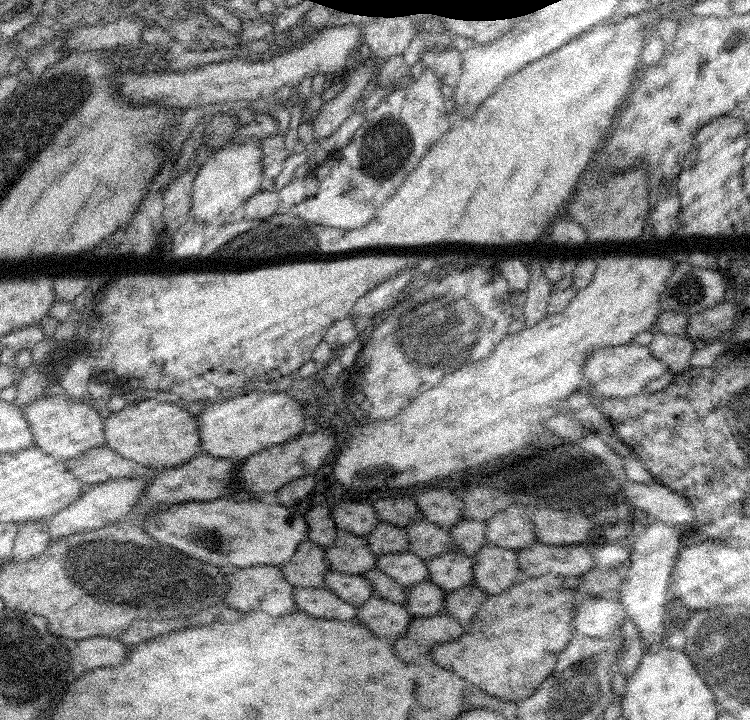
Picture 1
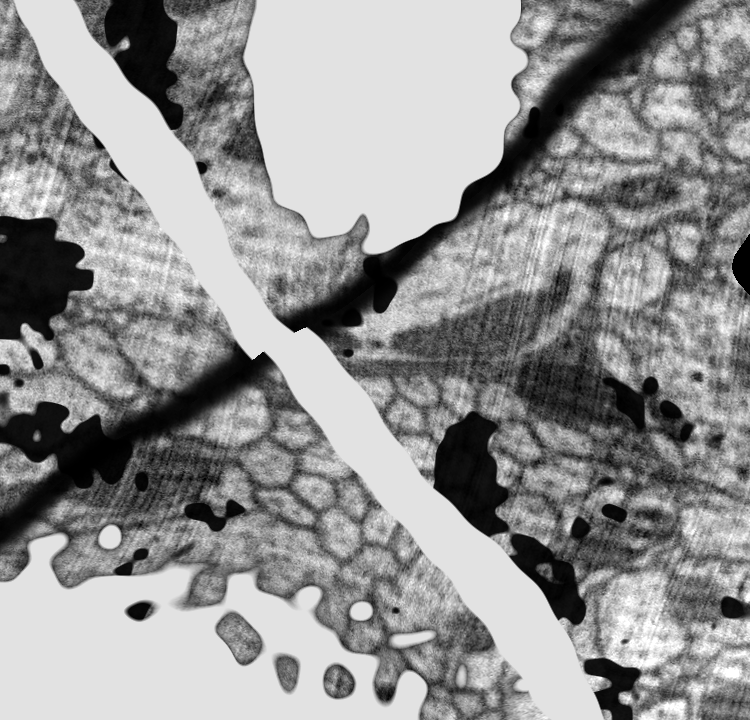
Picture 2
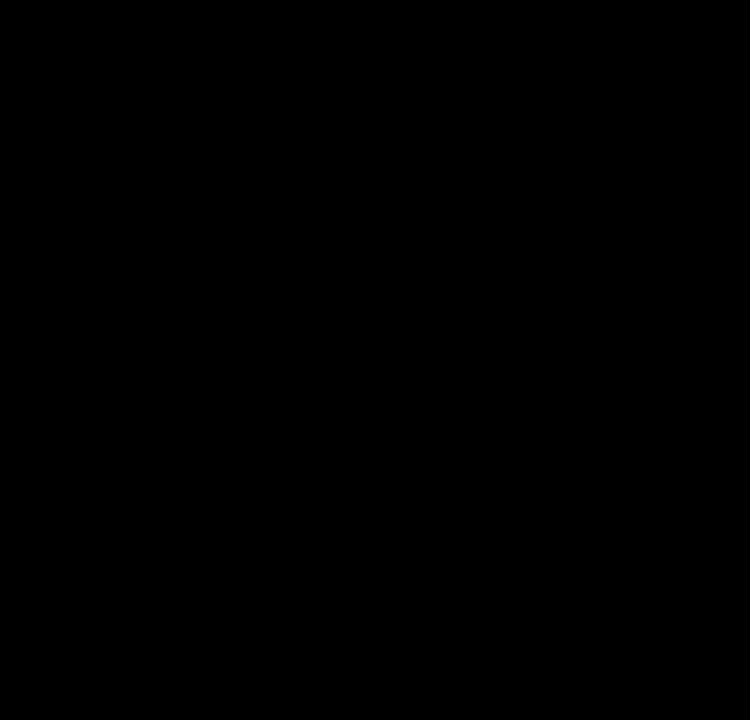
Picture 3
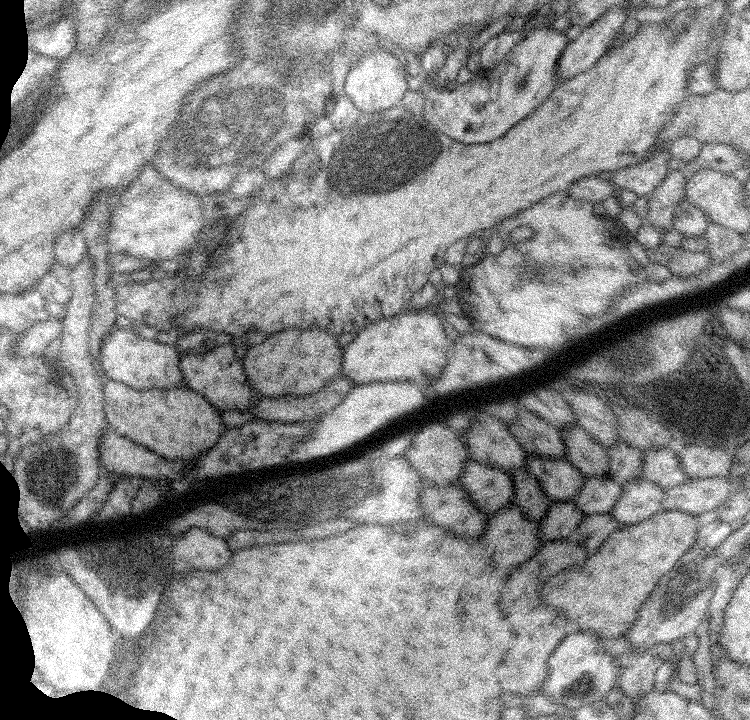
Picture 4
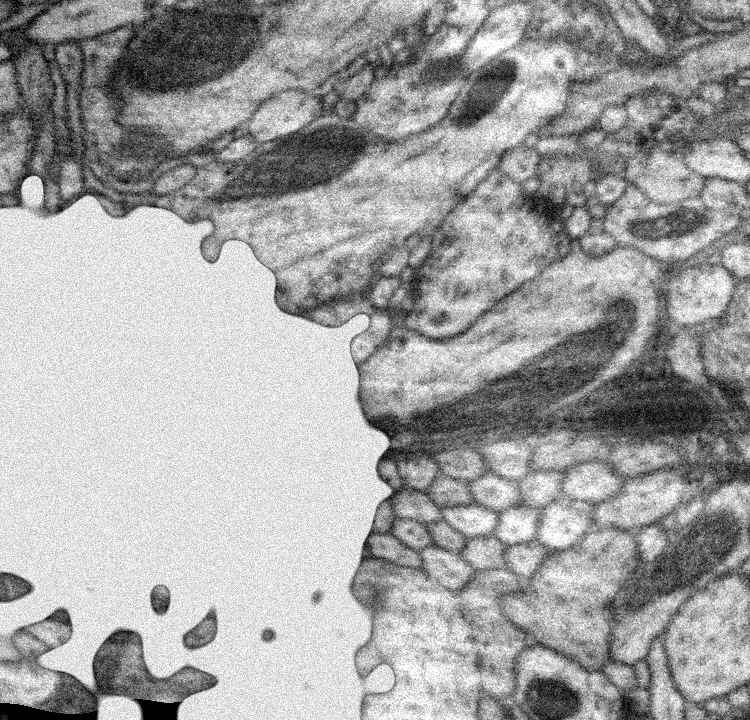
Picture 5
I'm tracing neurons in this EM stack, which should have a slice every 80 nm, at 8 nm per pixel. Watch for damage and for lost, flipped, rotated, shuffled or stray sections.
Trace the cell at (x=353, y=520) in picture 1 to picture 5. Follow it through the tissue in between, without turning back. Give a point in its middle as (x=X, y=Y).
(x=418, y=474)

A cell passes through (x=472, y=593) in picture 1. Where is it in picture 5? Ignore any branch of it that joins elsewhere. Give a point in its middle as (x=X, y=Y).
(x=522, y=560)

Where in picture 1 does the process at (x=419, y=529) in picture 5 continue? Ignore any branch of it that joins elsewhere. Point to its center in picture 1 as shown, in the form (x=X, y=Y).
(x=354, y=589)

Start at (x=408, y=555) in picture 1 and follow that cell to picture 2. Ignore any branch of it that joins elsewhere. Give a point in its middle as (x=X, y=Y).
(x=421, y=454)

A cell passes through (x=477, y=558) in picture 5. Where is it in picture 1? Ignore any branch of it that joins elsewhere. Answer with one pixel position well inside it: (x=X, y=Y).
(x=425, y=600)

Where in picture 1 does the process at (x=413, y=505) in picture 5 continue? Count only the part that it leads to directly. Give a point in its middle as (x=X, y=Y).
(x=350, y=555)

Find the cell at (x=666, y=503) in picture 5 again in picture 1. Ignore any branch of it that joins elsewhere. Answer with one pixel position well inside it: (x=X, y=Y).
(x=574, y=560)

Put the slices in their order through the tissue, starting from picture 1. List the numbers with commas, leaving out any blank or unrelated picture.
1, 4, 2, 5

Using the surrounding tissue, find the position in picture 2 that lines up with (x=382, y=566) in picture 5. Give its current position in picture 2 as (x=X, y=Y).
(x=278, y=523)

